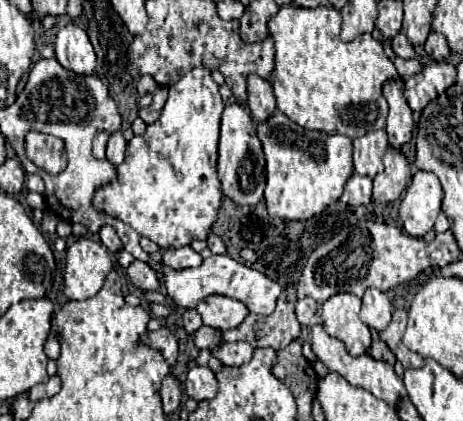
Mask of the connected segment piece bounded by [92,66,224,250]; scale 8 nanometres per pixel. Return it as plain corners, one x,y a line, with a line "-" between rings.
198,66
184,74
176,84
170,86
160,120
150,124
144,136
134,136
128,142
126,158
120,166
116,166
116,178
96,190
92,202
94,208
132,226
140,236
150,238
164,250
186,246
192,240
204,240
216,220
216,212
222,200
220,182
216,176
216,150
222,110
224,104
218,92
218,84
214,82
208,68

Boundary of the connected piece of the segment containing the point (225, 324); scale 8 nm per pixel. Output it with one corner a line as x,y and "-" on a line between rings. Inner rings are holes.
208,296
196,306
196,310
200,312
204,324
216,330
230,330
240,326
250,312
240,300
228,296

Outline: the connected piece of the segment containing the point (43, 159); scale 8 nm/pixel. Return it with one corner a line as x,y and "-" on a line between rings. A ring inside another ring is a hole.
28,134
26,138
28,158
48,174
60,174
66,166
66,148
64,140
46,134

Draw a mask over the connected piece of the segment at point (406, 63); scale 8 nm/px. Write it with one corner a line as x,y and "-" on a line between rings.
382,40
382,46
384,46
386,56
394,62
394,66
396,66
396,70
398,70
398,74
400,74
402,78
410,78
412,74
418,74
418,72
420,72
420,66
422,66
422,64
420,64
418,60
404,60
404,58
396,56
394,50
392,50
392,46
386,44
386,40

